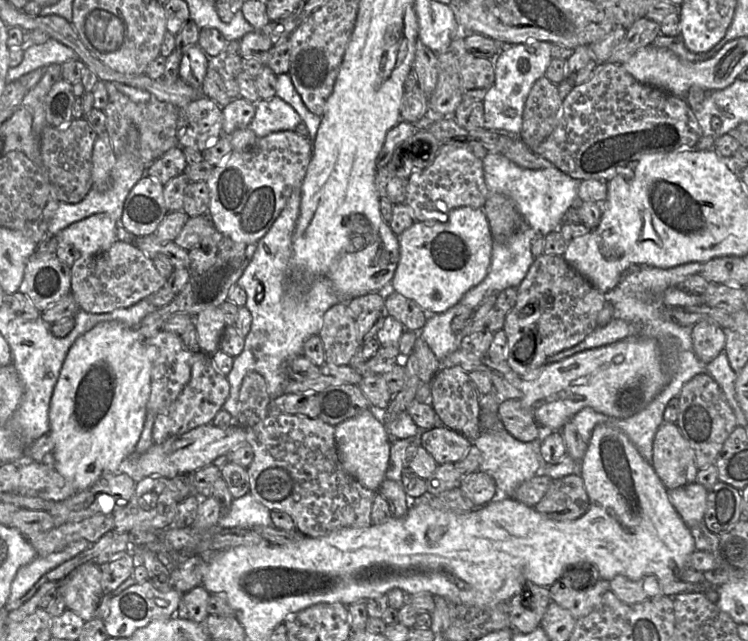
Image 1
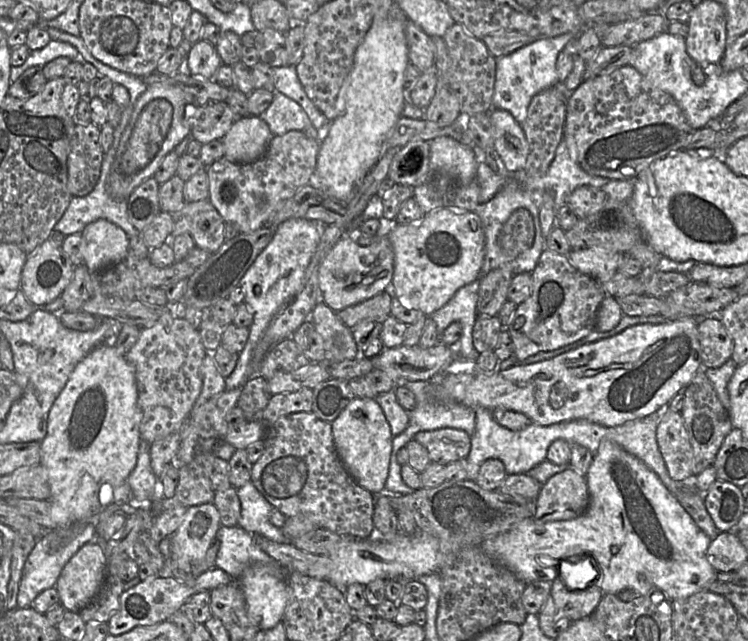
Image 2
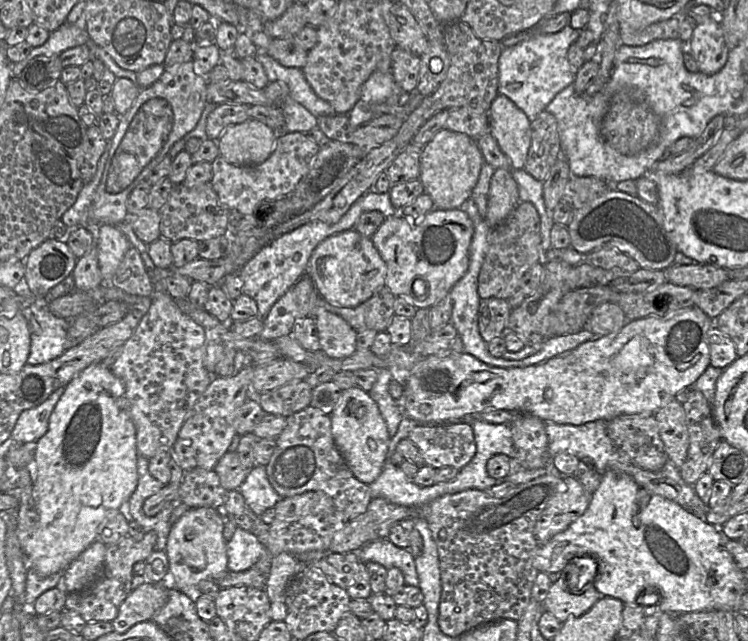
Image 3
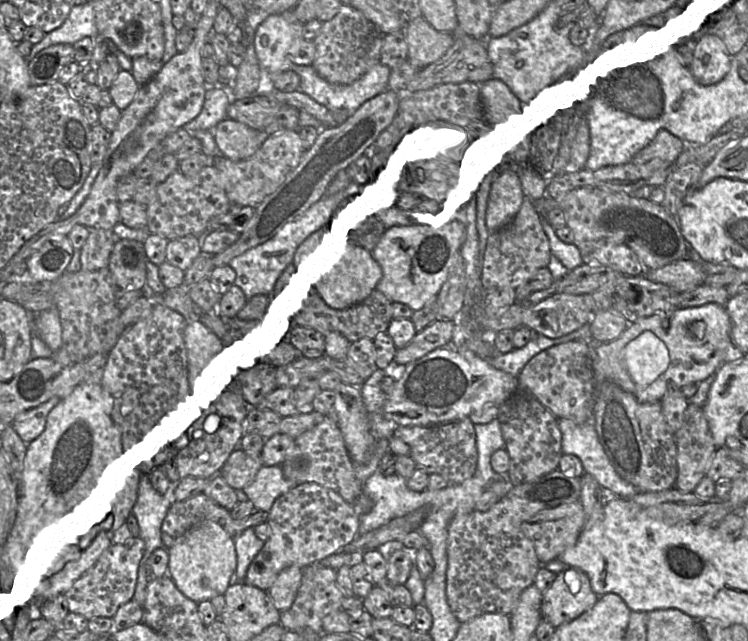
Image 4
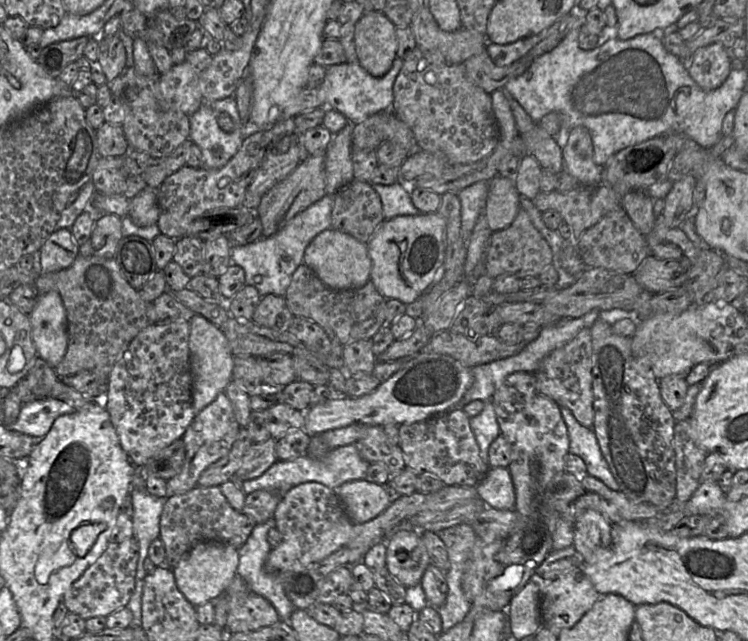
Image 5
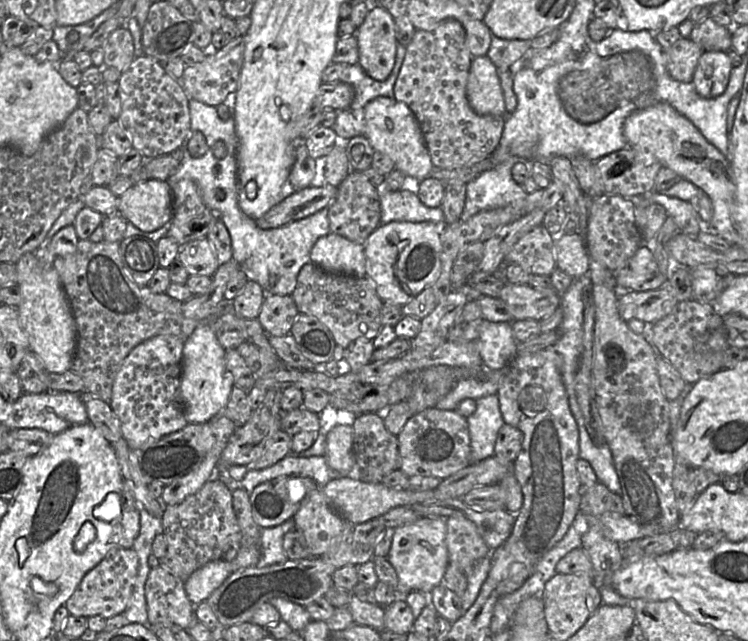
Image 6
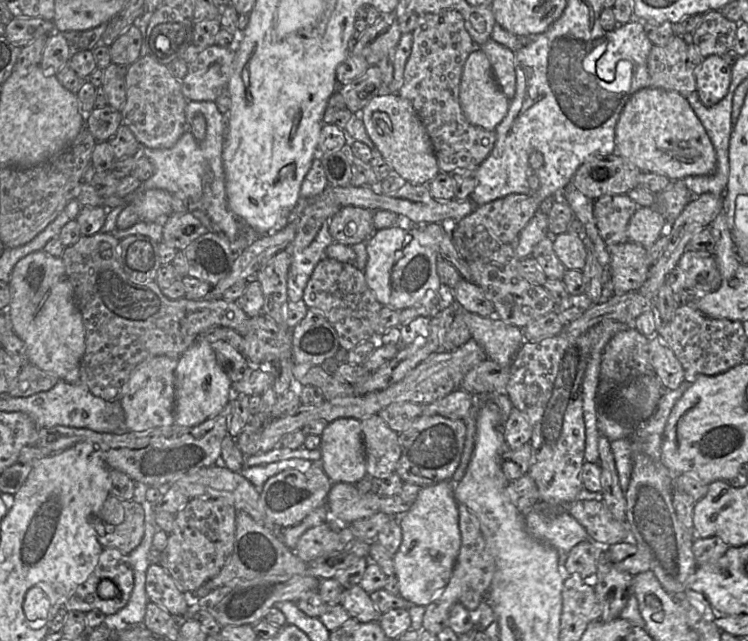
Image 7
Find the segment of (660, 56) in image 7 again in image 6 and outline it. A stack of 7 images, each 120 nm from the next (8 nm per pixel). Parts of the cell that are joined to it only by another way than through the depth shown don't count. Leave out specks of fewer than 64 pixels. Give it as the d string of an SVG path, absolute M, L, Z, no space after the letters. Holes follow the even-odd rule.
M681 37L670 48L663 50L668 73L677 81L692 82L698 59L703 52L703 48L691 38Z

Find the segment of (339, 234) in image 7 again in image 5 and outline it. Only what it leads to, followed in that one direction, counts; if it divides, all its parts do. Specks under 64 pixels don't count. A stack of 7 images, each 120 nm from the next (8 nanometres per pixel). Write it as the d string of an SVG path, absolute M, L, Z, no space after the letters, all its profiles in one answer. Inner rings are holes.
M353 179L335 193L331 228L367 243L385 219L379 194L369 182Z

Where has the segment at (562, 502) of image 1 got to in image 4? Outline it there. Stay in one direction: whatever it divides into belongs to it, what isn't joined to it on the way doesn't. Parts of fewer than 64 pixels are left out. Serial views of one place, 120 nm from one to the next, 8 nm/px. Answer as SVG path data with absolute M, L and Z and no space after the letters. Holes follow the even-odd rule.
M580 501L545 509L521 525L541 564L557 559L577 542L586 516Z

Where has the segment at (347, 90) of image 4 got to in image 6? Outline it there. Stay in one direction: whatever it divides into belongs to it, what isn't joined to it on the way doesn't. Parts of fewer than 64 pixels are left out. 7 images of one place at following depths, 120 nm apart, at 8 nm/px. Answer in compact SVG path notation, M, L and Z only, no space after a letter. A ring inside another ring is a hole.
M397 41L394 67L389 77L383 81L378 81L370 77L359 64L348 65L345 68L345 70L339 78L339 81L350 84L354 89L354 98L349 107L351 111L353 111L355 114L360 114L360 117L362 118L363 109L368 102L372 101L373 99L379 96L394 98L394 85L398 77L402 62L404 60L405 52L405 46L403 46Z

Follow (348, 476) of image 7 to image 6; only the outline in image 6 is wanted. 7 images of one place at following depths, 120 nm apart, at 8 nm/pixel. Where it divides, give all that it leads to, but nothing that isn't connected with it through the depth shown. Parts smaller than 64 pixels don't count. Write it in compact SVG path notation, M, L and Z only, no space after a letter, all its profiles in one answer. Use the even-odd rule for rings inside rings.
M350 424L336 425L326 434L326 462L342 476L347 476L356 469L352 454L352 437L353 427Z

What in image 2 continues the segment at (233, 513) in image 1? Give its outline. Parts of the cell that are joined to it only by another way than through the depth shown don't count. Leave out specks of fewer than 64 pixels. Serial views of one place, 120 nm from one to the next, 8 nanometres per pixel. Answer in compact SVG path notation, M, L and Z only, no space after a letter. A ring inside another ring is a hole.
M251 481L237 489L241 505L238 526L253 534L262 535L272 541L291 544L291 539L283 535L281 528L270 522L270 513L274 508L256 489Z

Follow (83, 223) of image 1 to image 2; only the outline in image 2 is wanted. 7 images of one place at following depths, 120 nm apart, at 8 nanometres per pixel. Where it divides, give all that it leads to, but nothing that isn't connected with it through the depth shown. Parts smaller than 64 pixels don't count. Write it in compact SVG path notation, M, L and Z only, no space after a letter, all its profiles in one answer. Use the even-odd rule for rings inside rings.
M99 219L81 232L83 265L96 275L128 255L129 238L116 224Z

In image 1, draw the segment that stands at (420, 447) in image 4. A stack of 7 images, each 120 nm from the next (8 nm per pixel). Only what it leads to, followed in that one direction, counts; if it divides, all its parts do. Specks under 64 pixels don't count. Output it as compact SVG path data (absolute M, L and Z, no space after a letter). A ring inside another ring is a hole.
M437 425L421 434L420 445L438 465L442 465L460 461L472 443L462 434L443 425Z

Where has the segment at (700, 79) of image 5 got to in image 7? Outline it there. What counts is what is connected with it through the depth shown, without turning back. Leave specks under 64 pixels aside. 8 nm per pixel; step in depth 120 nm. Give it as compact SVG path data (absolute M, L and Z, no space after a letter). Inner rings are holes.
M720 55L702 59L696 70L696 92L706 107L716 105L728 93L731 83L731 66Z

